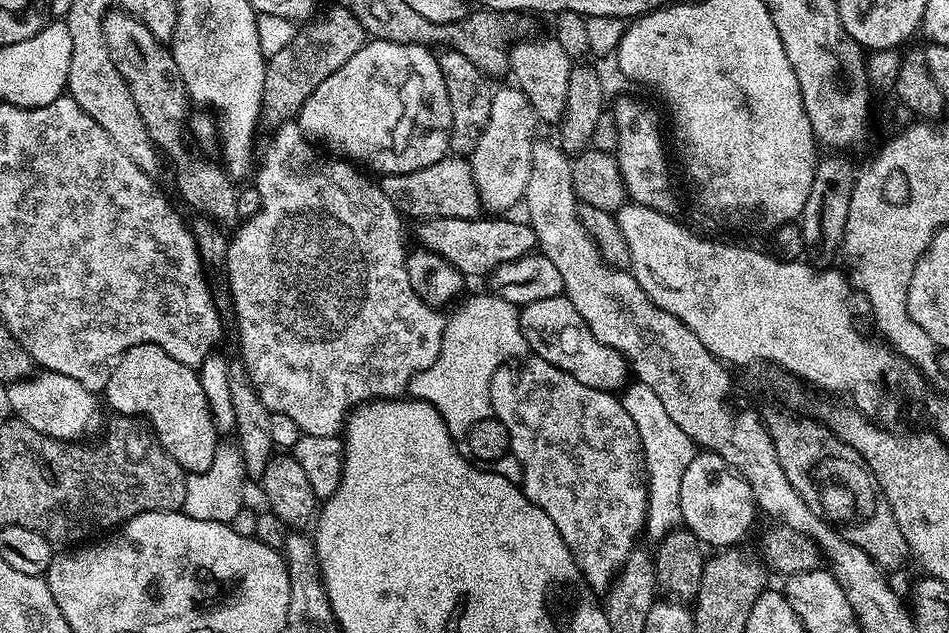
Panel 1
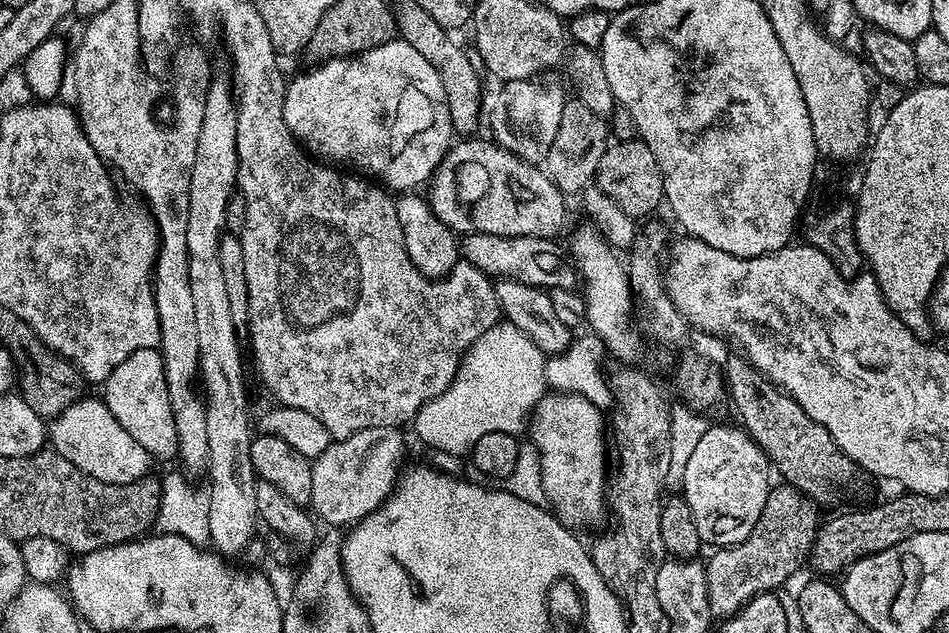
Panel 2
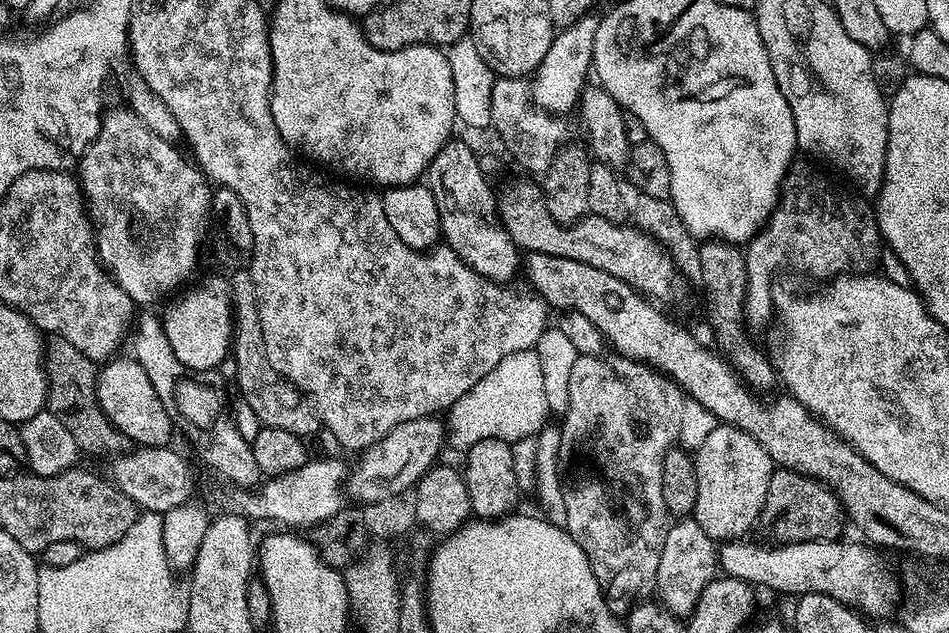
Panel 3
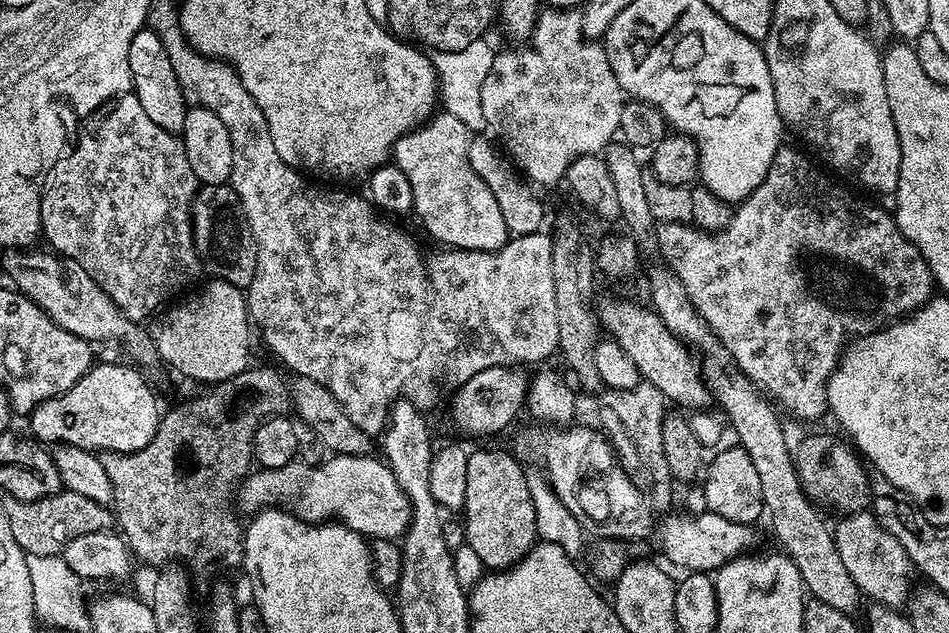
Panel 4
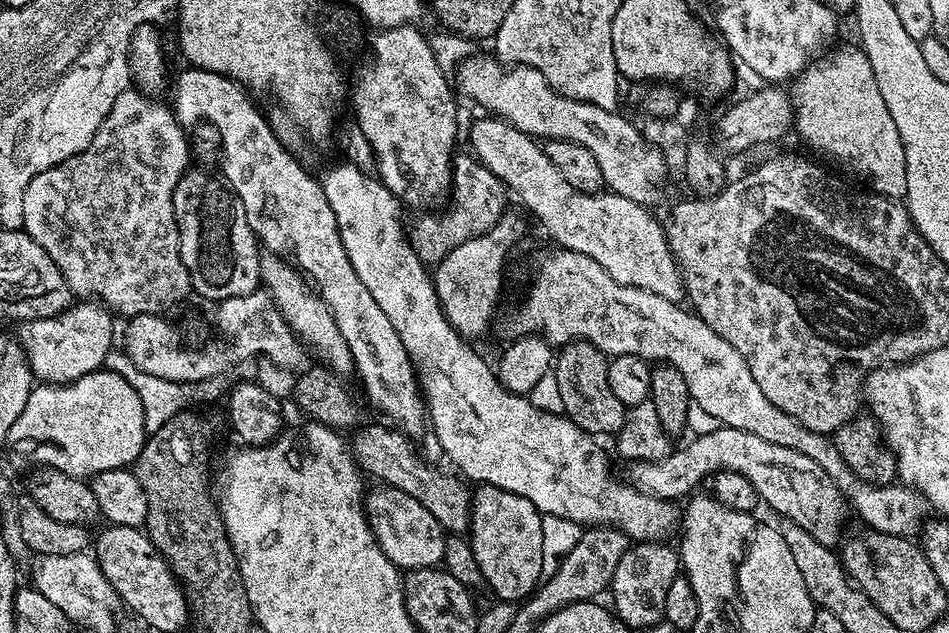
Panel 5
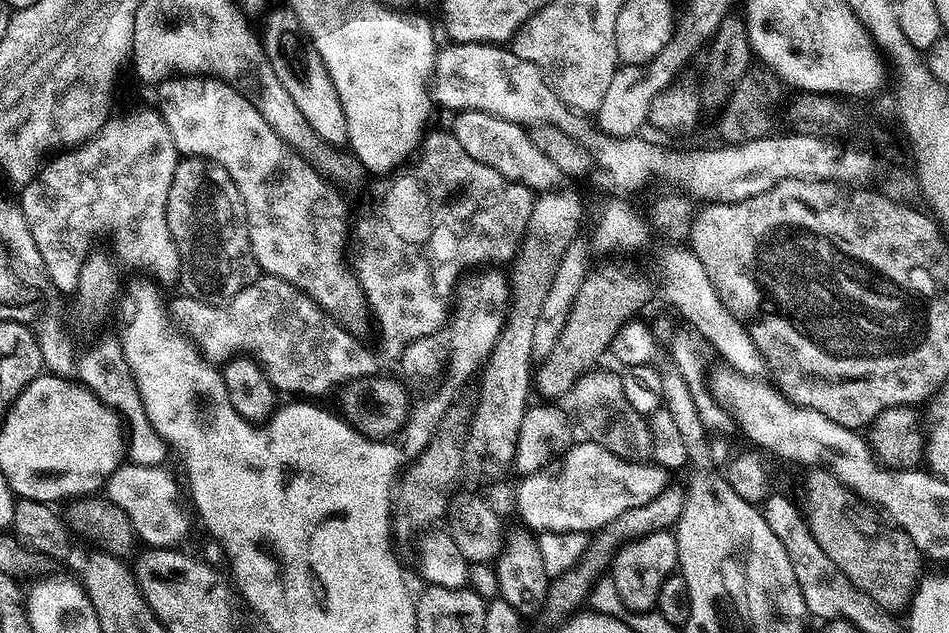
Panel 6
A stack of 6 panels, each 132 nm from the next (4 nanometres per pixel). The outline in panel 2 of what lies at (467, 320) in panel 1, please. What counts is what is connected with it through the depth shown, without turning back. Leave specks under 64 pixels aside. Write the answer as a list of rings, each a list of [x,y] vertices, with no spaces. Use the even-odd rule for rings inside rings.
[[[497,322],[471,344],[467,355],[472,356],[472,364],[468,358],[461,359],[450,384],[421,406],[414,421],[417,438],[448,456],[467,457],[482,434],[501,432],[519,437],[532,409],[546,395],[546,353],[536,348],[518,326]]]

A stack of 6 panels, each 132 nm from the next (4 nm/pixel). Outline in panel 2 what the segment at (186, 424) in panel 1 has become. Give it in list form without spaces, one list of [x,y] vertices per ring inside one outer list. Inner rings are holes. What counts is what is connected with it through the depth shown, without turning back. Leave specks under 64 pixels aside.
[[[139,348],[117,366],[110,378],[103,381],[102,399],[104,405],[118,418],[122,430],[138,442],[157,461],[168,460],[177,455],[176,431],[172,421],[172,411],[168,405],[168,391],[166,390],[166,378],[162,358],[156,348]]]

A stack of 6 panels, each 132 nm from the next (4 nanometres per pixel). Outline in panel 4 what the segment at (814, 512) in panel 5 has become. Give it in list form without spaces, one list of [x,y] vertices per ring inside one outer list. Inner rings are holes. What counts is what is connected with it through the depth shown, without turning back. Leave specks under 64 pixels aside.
[[[871,511],[850,512],[841,515],[837,520],[840,521],[836,526],[834,524],[834,535],[839,557],[861,593],[869,601],[885,604],[887,608],[903,609],[903,604],[907,605],[913,595],[914,569],[902,542],[898,542],[898,538],[894,538],[894,534],[886,530],[886,526],[879,524]]]

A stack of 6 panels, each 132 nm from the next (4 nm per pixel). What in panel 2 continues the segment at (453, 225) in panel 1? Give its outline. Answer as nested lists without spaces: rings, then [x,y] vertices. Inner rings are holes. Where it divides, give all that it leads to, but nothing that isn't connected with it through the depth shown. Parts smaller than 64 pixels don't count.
[[[467,233],[462,240],[462,256],[467,263],[482,270],[489,278],[517,280],[535,288],[575,289],[578,284],[576,263],[571,255],[546,236],[499,236],[498,234]]]

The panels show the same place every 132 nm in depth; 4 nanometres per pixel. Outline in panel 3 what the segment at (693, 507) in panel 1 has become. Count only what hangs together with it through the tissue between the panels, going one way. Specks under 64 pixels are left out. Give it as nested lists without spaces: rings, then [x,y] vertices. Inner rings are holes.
[[[717,423],[706,442],[695,449],[698,496],[694,519],[715,542],[743,537],[761,519],[767,486],[774,471],[770,454],[746,430]]]

